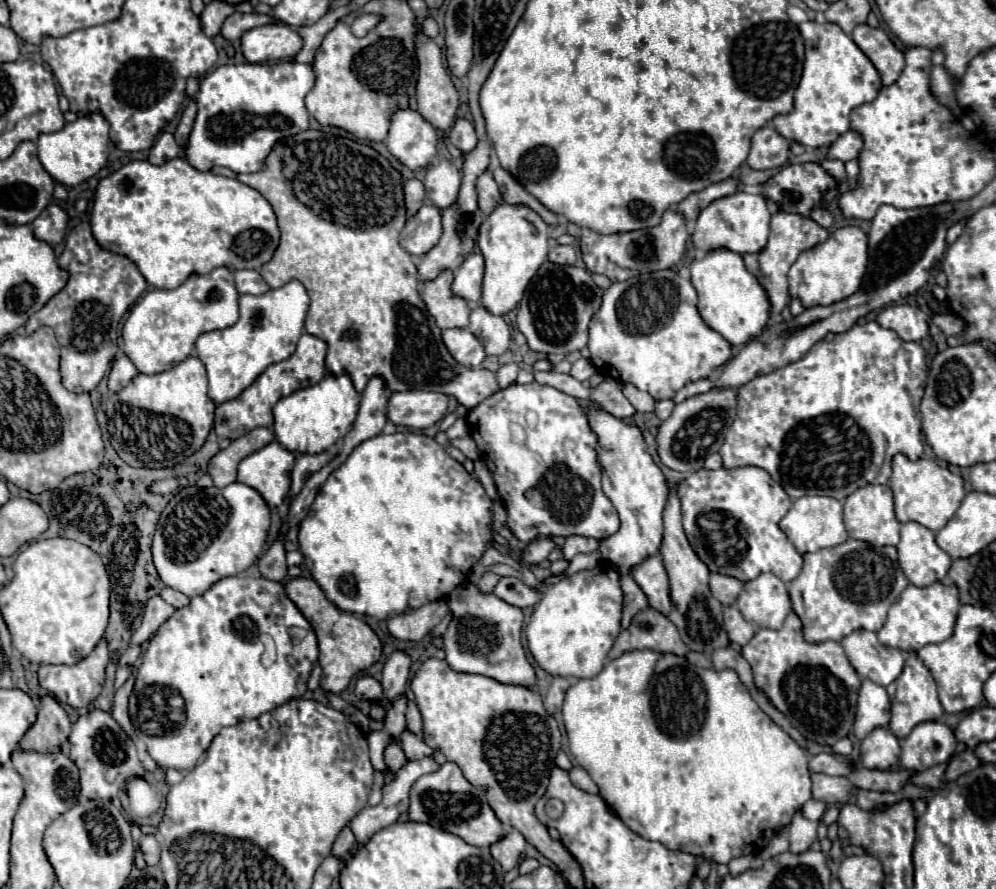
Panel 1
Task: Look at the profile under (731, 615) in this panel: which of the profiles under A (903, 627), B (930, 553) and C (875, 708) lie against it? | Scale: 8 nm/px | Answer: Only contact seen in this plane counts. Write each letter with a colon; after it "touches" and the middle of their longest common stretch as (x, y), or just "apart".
A: apart
B: apart
C: apart

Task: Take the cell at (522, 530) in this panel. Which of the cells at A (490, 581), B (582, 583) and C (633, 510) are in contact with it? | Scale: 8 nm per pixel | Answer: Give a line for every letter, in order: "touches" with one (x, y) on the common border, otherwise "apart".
A: apart
B: apart
C: touches (600, 473)

